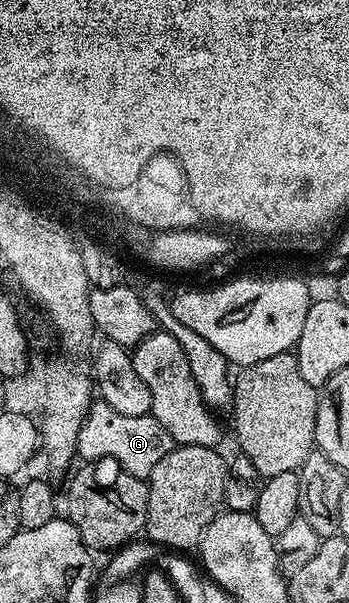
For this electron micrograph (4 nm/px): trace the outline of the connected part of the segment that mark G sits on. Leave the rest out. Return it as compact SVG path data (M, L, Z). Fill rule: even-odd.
M97 399L89 408L87 419L83 419L77 440L77 457L85 463L96 463L110 457L132 477L148 479L151 471L155 471L155 463L159 463L174 445L171 435L167 435L165 428L152 415L119 415L115 407Z

